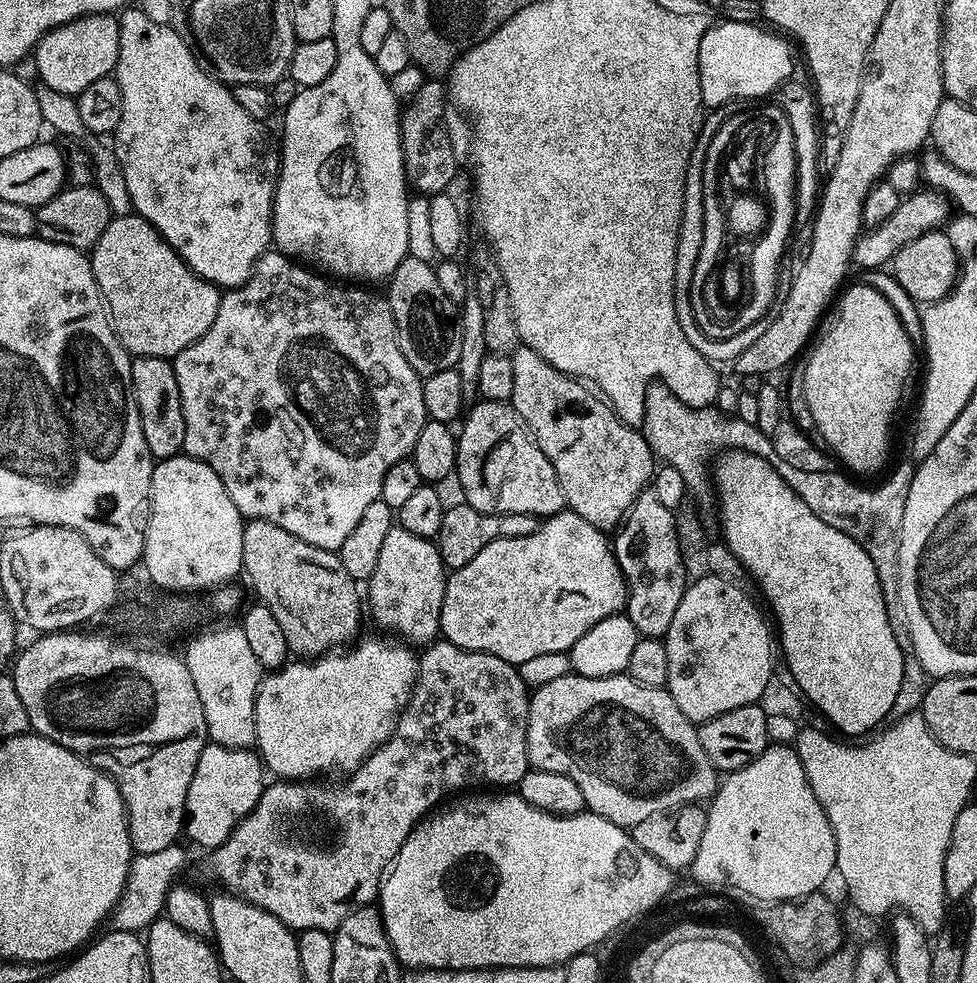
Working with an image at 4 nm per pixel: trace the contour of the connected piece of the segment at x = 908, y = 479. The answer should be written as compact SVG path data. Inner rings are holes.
M659 382L649 384L646 390L644 423L642 425L644 441L651 446L653 457L657 461L678 470L678 474L682 474L682 478L689 481L693 479L692 448L704 452L711 444L718 443L720 436L729 436L730 439L740 443L737 445L741 449L754 450L756 455L768 460L770 466L774 466L778 470L780 477L800 495L802 502L806 502L806 506L810 506L810 510L814 510L814 514L830 518L830 516L836 516L836 512L840 508L856 506L854 510L872 510L872 512L888 516L888 514L896 514L898 510L905 508L908 487L911 486L916 473L916 469L911 463L894 469L881 484L876 484L873 488L863 488L862 485L847 480L843 476L845 473L840 470L830 472L794 470L794 466L790 466L788 463L782 462L782 458L778 458L778 453L774 451L771 439L767 435L763 436L759 432L760 430L754 424L747 424L735 418L722 418L721 413L712 408L686 406L666 385Z

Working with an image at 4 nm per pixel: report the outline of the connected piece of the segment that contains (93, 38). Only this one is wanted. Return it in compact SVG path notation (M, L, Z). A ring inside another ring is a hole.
M103 12L102 14L94 14L93 16L83 16L77 20L72 20L68 24L63 24L57 28L52 28L43 38L36 43L34 49L34 57L36 56L36 72L40 75L38 78L40 84L50 86L50 90L58 90L58 94L66 94L67 96L79 96L82 90L86 90L86 86L90 86L90 82L98 82L98 78L103 76L112 76L116 71L116 63L118 62L118 34L120 33L120 21L115 15Z

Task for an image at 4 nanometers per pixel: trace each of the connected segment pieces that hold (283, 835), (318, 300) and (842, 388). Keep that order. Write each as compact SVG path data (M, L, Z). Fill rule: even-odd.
M443 638L427 645L419 653L418 667L416 670L416 685L412 687L412 694L408 697L400 715L396 717L396 729L392 731L388 741L375 748L368 755L368 759L347 777L344 785L316 784L315 779L304 778L299 782L272 782L265 787L248 816L242 817L237 822L229 837L217 848L207 853L208 868L212 876L220 884L225 884L227 891L238 894L240 899L274 914L274 918L281 920L286 927L297 933L310 930L335 932L338 925L361 906L368 906L380 895L382 877L387 873L391 863L395 860L400 848L412 829L425 819L441 803L447 792L456 792L467 784L496 784L492 786L516 786L520 779L530 770L528 763L528 743L526 742L526 726L528 725L528 697L529 689L522 682L520 670L517 665L506 662L502 658L494 658L494 654L485 652L471 652L465 648L454 646Z
M269 250L263 252L252 276L237 288L227 289L220 297L218 314L202 338L198 338L186 350L182 350L172 360L174 378L178 378L178 394L182 398L182 418L186 422L184 452L201 460L226 486L230 502L238 506L241 516L248 520L265 520L282 526L286 534L310 542L322 550L339 553L346 534L354 530L355 524L370 502L379 500L382 494L382 478L394 462L411 457L414 442L418 442L418 430L422 430L426 419L426 406L422 402L422 378L406 362L406 354L398 346L394 314L388 305L387 295L380 296L376 290L364 286L349 286L337 282L300 262L293 262L282 252Z
M865 282L847 288L843 289L835 305L837 324L820 341L815 341L816 349L814 344L807 353L808 365L802 368L806 406L810 406L810 414L814 414L819 439L831 449L839 463L841 460L845 464L845 469L876 472L888 460L888 431L892 428L892 415L900 404L904 383L912 372L914 345L903 329L898 314L878 289Z

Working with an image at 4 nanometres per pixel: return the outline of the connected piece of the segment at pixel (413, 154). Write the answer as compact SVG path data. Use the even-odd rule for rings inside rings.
M436 78L425 79L416 95L407 101L400 117L400 137L402 138L402 150L404 151L404 173L408 175L408 183L417 193L429 198L438 195L439 192L448 192L448 183L456 176L456 152L452 149L452 140L444 129L444 115L448 112L449 101L446 99L446 88L439 84Z

